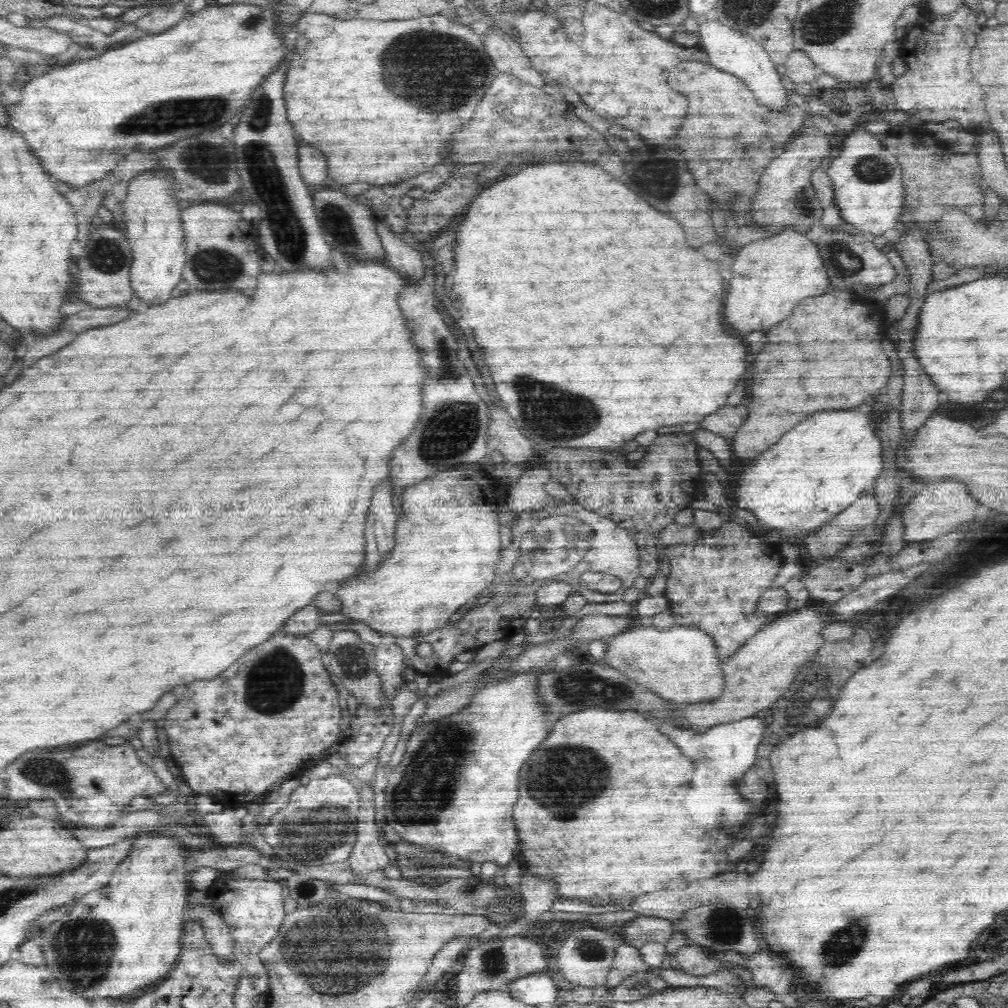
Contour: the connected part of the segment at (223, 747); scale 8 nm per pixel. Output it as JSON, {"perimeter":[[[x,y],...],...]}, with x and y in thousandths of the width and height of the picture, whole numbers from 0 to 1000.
{"perimeter":[[[275,626],[270,629],[270,633],[266,633],[264,637],[252,641],[252,645],[246,645],[240,653],[236,653],[236,657],[232,657],[226,665],[222,665],[220,669],[216,669],[210,675],[194,675],[190,679],[187,679],[185,687],[181,688],[181,692],[177,694],[177,700],[170,702],[169,706],[163,710],[164,716],[161,718],[163,726],[166,728],[165,737],[169,739],[169,756],[172,763],[181,771],[188,780],[192,788],[210,789],[218,785],[228,789],[241,789],[248,785],[252,790],[264,786],[264,782],[274,776],[274,772],[278,772],[280,768],[288,768],[288,770],[299,770],[299,767],[319,756],[320,748],[323,742],[335,732],[338,723],[342,721],[337,710],[337,698],[335,697],[335,686],[333,680],[326,670],[325,664],[322,663],[318,656],[318,645],[313,641],[307,630],[291,630]]]}

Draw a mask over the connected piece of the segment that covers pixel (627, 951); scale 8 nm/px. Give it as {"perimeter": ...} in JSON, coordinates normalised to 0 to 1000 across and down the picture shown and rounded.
{"perimeter":[[[616,937],[612,940],[609,956],[603,965],[600,976],[604,983],[608,983],[620,973],[620,970],[629,965],[641,963],[641,960],[644,958],[635,951],[631,939]]]}

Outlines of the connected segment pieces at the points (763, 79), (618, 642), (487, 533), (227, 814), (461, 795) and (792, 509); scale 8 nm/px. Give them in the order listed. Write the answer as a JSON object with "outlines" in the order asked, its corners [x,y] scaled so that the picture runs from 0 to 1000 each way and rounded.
{"outlines":[[[[705,16],[696,18],[693,25],[693,38],[698,50],[702,53],[703,62],[714,69],[734,75],[742,87],[746,89],[752,103],[766,110],[779,110],[788,105],[782,95],[783,90],[780,89],[772,74],[771,65],[765,61],[760,49],[750,43],[748,39],[724,30]]],[[[634,614],[625,616],[617,627],[603,633],[596,655],[620,669],[623,675],[671,696],[700,694],[712,688],[716,679],[715,656],[704,632],[687,621],[653,623]]],[[[474,459],[435,467],[427,474],[403,482],[397,492],[401,510],[397,510],[393,516],[391,544],[369,567],[361,567],[337,577],[333,585],[337,607],[333,608],[363,619],[383,634],[423,629],[431,623],[437,623],[454,603],[464,597],[464,593],[480,585],[490,575],[490,562],[498,546],[493,509],[502,504],[500,490],[503,483],[504,480],[497,480],[487,468],[478,470]]],[[[224,800],[220,806],[206,806],[199,812],[199,816],[208,823],[211,835],[217,838],[237,837],[239,813],[245,808],[239,800],[230,802]]],[[[528,668],[512,670],[505,676],[486,678],[455,707],[431,715],[419,721],[404,736],[399,756],[384,767],[385,780],[379,806],[385,819],[397,829],[397,833],[423,843],[450,849],[452,854],[489,855],[494,863],[500,863],[510,853],[512,823],[508,813],[508,800],[514,794],[514,762],[542,732],[547,717],[540,709],[530,688]]],[[[861,403],[853,405],[851,409],[827,407],[806,411],[802,417],[780,429],[766,444],[752,450],[742,462],[738,461],[738,466],[732,470],[730,476],[730,486],[723,491],[724,500],[746,508],[752,516],[749,520],[757,528],[766,526],[774,532],[774,537],[792,538],[831,508],[835,508],[839,502],[843,502],[849,494],[857,490],[861,482],[867,480],[865,474],[869,474],[875,466],[875,454],[871,450],[873,446],[875,442],[865,431]]]]}

